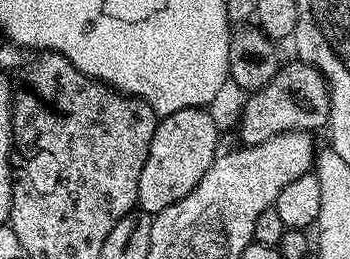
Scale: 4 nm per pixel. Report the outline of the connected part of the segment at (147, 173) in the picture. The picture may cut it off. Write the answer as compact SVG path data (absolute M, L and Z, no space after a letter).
M194 106L158 119L149 144L149 156L145 168L141 168L137 184L138 209L152 216L160 214L165 208L176 206L182 198L189 196L189 192L193 192L193 188L197 188L201 176L209 172L209 164L213 164L220 149L219 126L211 112L202 106Z

